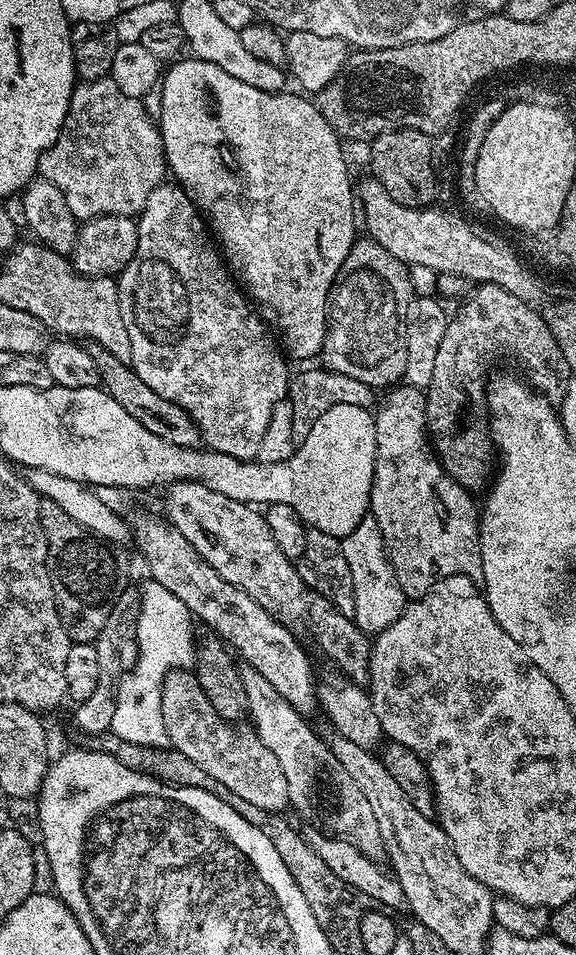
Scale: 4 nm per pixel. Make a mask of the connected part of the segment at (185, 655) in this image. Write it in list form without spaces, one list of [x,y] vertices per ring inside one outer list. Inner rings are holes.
[[[148,582],[144,593],[138,596],[134,629],[136,664],[121,678],[116,688],[116,704],[162,704],[160,688],[168,673],[187,669],[193,663],[194,631],[191,623],[188,608],[178,597],[170,594],[166,586]]]

